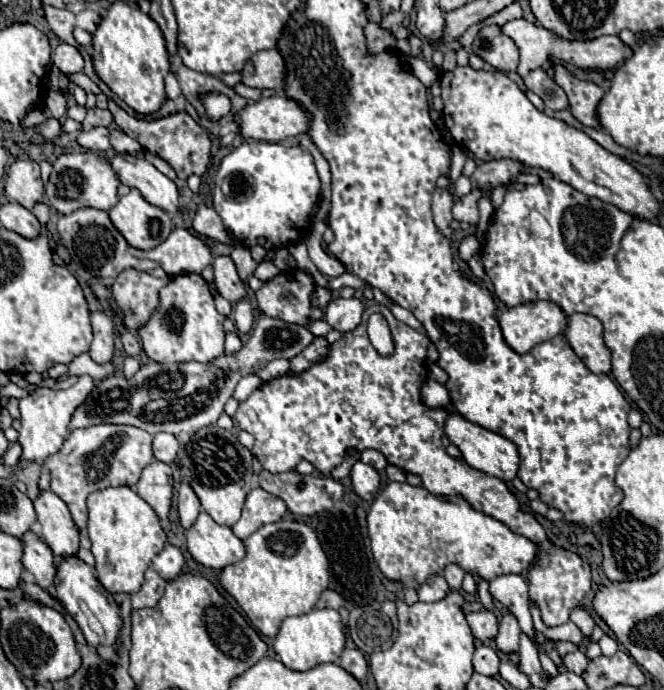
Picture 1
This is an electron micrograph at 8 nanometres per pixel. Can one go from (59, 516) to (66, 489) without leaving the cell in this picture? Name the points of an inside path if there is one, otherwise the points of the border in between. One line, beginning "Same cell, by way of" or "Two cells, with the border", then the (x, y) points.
Two cells, with the border (51, 489), (66, 503), (66, 506), (68, 507), (70, 514), (72, 515), (73, 523), (77, 526), (77, 531), (79, 532), (80, 547)

